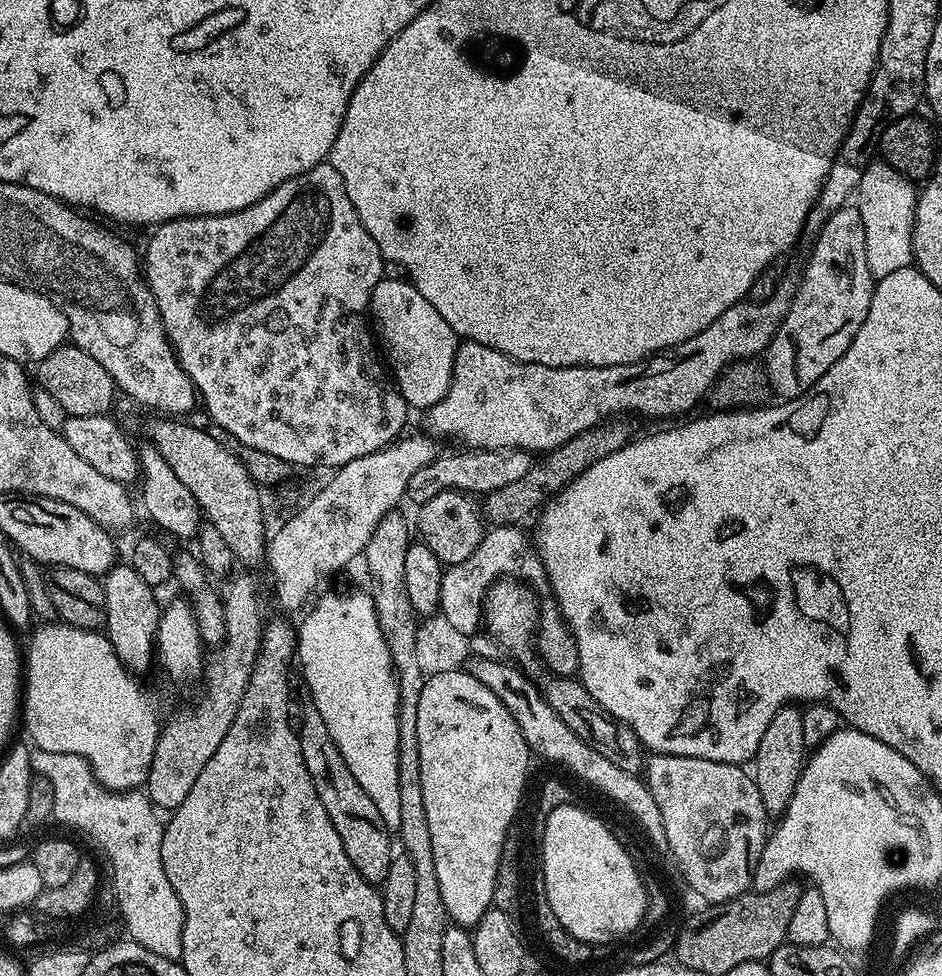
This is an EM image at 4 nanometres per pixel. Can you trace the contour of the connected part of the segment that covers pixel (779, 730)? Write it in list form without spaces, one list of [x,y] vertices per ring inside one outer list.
[[[796,706],[780,708],[774,714],[774,718],[770,718],[770,726],[766,726],[766,734],[762,734],[762,742],[758,742],[758,750],[754,757],[754,779],[758,786],[758,794],[762,794],[762,806],[768,811],[769,817],[779,817],[786,810],[790,798],[794,798],[794,786],[798,786],[798,778],[805,763],[802,711]]]

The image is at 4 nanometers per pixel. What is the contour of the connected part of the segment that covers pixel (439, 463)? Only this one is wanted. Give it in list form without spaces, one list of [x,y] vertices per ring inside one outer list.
[[[484,448],[484,449],[463,449],[456,450],[454,454],[439,455],[420,470],[416,470],[407,484],[405,495],[407,499],[414,502],[413,505],[419,506],[425,504],[430,498],[446,491],[460,491],[465,494],[487,494],[495,489],[501,489],[502,486],[509,485],[510,482],[516,482],[526,474],[526,470],[532,467],[534,460],[531,453],[521,448]]]

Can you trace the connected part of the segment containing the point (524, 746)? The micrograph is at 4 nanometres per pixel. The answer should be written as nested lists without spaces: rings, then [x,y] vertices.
[[[468,670],[434,673],[425,679],[422,694],[418,698],[418,762],[422,774],[420,801],[422,806],[426,806],[426,826],[430,826],[430,846],[434,850],[434,874],[438,874],[438,890],[442,890],[442,906],[453,925],[471,930],[488,913],[488,909],[493,907],[496,855],[502,848],[504,828],[508,824],[509,817],[521,811],[522,801],[526,796],[526,785],[530,780],[528,756],[530,757],[530,749],[522,730],[519,729],[518,722],[495,694],[478,678],[472,677]]]

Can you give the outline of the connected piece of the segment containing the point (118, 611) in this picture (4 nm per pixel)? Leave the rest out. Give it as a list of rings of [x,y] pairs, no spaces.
[[[117,562],[102,577],[106,598],[106,622],[103,631],[112,644],[114,654],[128,667],[129,672],[141,674],[151,666],[157,655],[156,631],[160,629],[162,604],[156,601],[157,589],[151,588],[132,568],[131,563]]]

